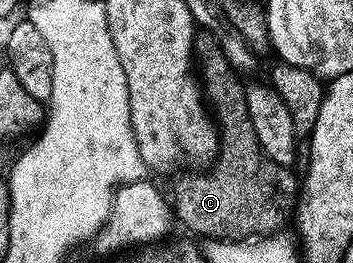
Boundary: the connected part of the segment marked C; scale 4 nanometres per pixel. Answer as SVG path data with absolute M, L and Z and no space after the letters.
M200 31L193 39L193 52L199 69L199 78L202 93L208 104L210 113L219 129L217 157L207 170L196 171L195 176L176 177L177 185L173 188L171 208L181 219L185 228L194 232L192 235L205 236L214 240L247 240L250 238L265 238L276 233L277 228L285 220L285 215L290 215L295 204L295 197L299 192L298 177L293 177L289 170L282 165L275 164L266 159L258 145L255 128L251 123L247 111L244 83L240 83L238 73L230 66L215 37L208 31Z

